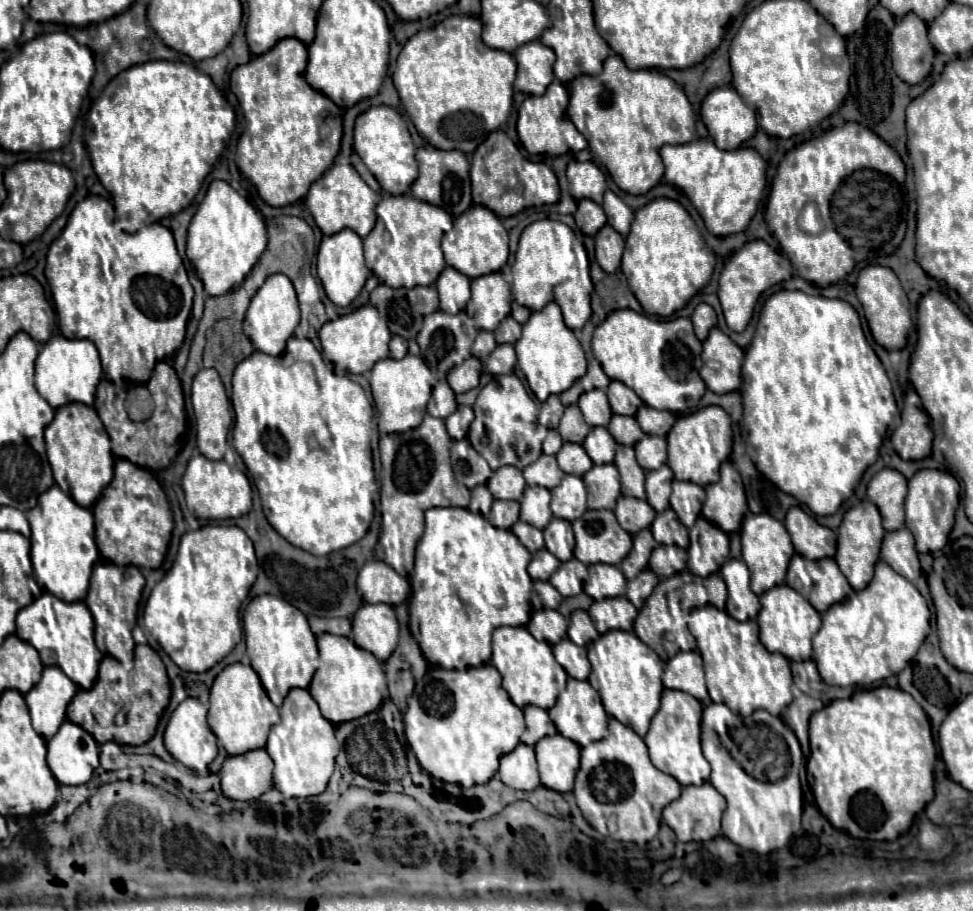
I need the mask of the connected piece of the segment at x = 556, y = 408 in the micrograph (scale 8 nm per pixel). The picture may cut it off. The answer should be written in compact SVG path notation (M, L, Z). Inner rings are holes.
M554 395L554 397L548 397L548 401L540 403L540 417L538 417L538 421L544 427L548 427L548 429L556 429L558 423L560 423L562 413L564 413L564 405L560 403L558 395Z

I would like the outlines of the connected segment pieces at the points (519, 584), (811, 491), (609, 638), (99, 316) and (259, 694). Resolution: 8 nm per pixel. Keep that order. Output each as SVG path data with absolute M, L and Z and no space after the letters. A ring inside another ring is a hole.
M434 507L426 511L426 529L416 545L416 567L410 575L409 627L424 657L444 669L466 669L488 663L492 633L502 625L526 625L530 621L532 579L526 571L530 553L518 545L508 529L496 529L488 519L462 507Z
M778 291L778 293L770 295L762 307L754 339L752 339L750 347L746 349L741 376L740 395L742 395L743 419L740 424L740 432L742 440L746 442L746 436L742 432L744 432L744 428L748 431L748 443L754 447L753 456L755 457L753 458L758 458L755 460L758 471L768 481L772 481L778 489L796 497L800 503L804 503L814 515L818 515L818 517L834 515L838 511L838 507L854 493L854 487L862 479L862 473L876 461L882 437L888 429L892 417L898 412L894 395L892 395L892 383L890 383L880 359L876 357L876 353L872 351L872 347L864 337L856 309L846 301L826 299L820 295L806 295L802 291Z
M626 631L604 633L598 641L589 644L588 648L587 657L592 666L588 681L600 693L606 713L644 737L650 727L650 719L660 707L660 695L664 691L664 661L634 633Z
M88 195L74 207L64 231L50 245L46 279L52 289L62 335L68 339L90 339L100 353L104 375L112 383L120 379L146 383L156 361L168 359L182 345L194 291L170 229L152 223L130 235L114 227L114 215L110 213L114 213L110 201L98 195Z
M234 663L218 673L210 689L208 725L218 741L224 745L228 755L242 755L252 749L262 749L266 745L270 727L278 721L278 707L268 699L258 675L250 665Z

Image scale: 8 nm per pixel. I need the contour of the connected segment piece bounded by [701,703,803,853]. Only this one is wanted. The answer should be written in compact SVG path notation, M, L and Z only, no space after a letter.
M711 703L705 706L701 721L702 752L712 767L710 783L728 801L722 817L722 835L742 849L770 853L788 846L793 837L802 831L803 794L800 779L795 771L789 771L786 777L776 783L762 782L746 775L746 771L730 757L729 751L722 744L722 735L729 733L730 727L739 723L739 718L726 705Z

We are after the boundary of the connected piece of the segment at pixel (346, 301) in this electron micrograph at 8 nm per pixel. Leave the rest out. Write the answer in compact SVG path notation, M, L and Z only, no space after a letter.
M342 229L340 233L322 239L320 249L318 249L316 267L318 267L318 277L322 281L322 287L328 295L328 299L338 307L348 307L358 297L358 293L362 291L362 287L370 275L370 271L364 263L362 239L352 229Z

